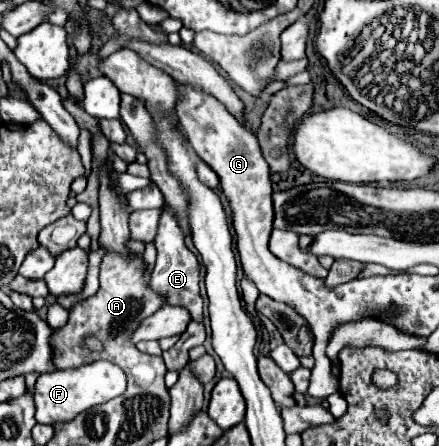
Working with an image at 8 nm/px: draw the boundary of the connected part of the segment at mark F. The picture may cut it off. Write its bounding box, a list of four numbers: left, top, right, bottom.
[34,362,126,424]

